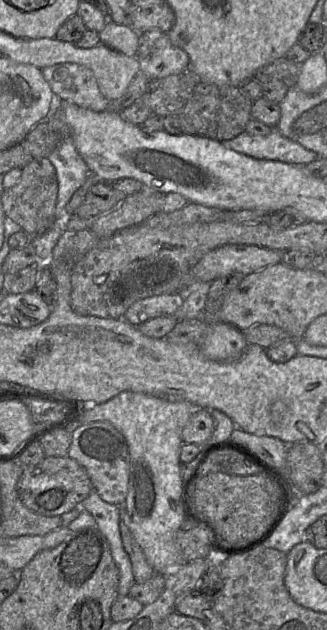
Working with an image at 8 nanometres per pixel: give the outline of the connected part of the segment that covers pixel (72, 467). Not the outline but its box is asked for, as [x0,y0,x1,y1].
[18,456,93,516]

